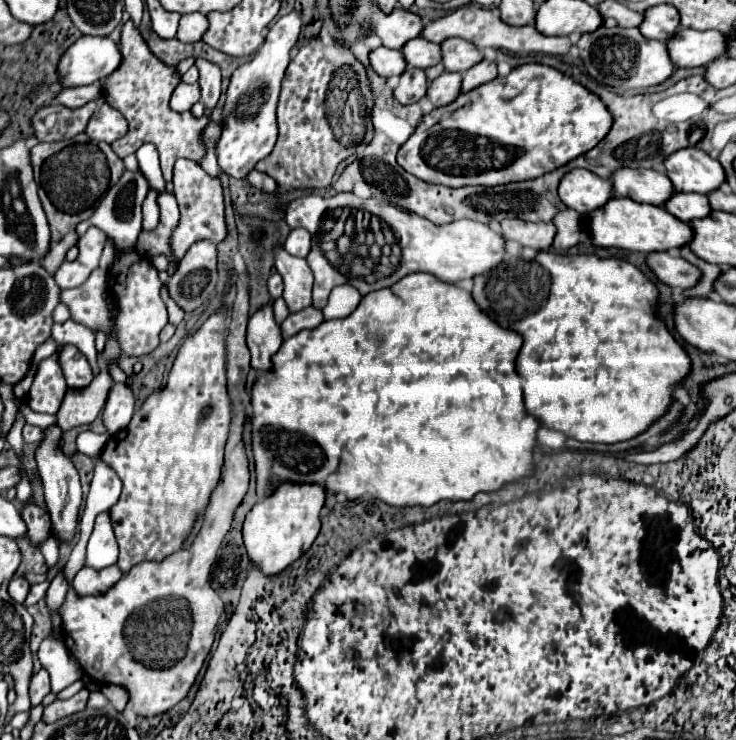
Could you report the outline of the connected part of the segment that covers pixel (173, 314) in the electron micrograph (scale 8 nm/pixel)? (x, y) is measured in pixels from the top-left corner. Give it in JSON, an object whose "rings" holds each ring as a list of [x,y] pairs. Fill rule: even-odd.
{"rings":[[[166,283],[162,285],[162,299],[164,299],[164,303],[166,303],[166,309],[168,309],[168,315],[170,315],[170,321],[174,323],[174,325],[178,325],[182,319],[184,319],[184,311],[170,299],[170,295],[166,293]]]}

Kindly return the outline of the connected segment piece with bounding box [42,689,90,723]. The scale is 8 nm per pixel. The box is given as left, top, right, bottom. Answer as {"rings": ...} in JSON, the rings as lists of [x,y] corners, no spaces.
{"rings":[[[82,689],[78,691],[76,695],[72,695],[70,699],[64,699],[64,701],[54,701],[52,705],[48,705],[44,709],[44,715],[42,715],[42,721],[46,723],[54,723],[58,721],[60,717],[70,717],[72,713],[78,713],[86,707],[86,701],[88,701],[88,691]]]}

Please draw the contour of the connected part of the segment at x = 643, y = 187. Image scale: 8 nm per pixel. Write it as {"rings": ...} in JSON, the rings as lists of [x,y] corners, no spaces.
{"rings":[[[616,169],[610,177],[616,197],[628,197],[638,203],[662,205],[672,195],[672,183],[664,173],[652,169]]]}

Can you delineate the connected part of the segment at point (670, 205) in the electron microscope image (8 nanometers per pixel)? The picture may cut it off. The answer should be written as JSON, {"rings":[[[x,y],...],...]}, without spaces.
{"rings":[[[674,191],[674,197],[670,197],[670,201],[666,201],[666,207],[668,213],[672,213],[674,217],[678,217],[680,221],[692,221],[692,219],[702,219],[710,213],[710,205],[706,201],[706,195],[698,195],[698,193],[678,193]]]}

